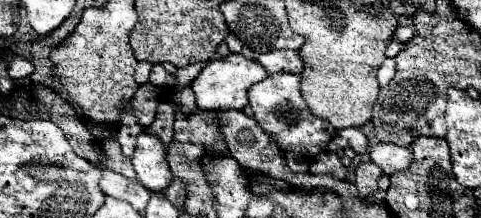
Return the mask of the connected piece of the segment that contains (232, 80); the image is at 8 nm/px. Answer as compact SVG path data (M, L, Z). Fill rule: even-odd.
M226 55L226 57L220 57L216 61L210 61L200 73L198 77L190 83L192 91L196 93L196 105L198 109L202 111L228 111L228 109L244 109L246 103L248 103L248 89L262 81L266 77L266 69L252 61L252 59L246 59L242 55Z

